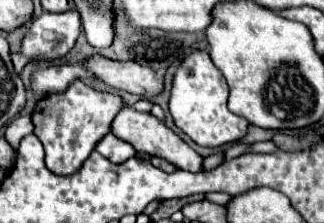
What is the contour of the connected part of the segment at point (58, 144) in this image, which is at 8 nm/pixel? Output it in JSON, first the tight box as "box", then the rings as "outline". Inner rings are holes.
{"box":[31,79,123,175],"outline":[[[79,79],[71,81],[63,93],[43,97],[35,107],[31,121],[35,127],[33,133],[43,143],[45,165],[49,167],[49,171],[57,175],[75,173],[81,167],[81,163],[91,155],[97,141],[111,131],[111,121],[121,107],[123,103],[119,95],[95,91]]]}

